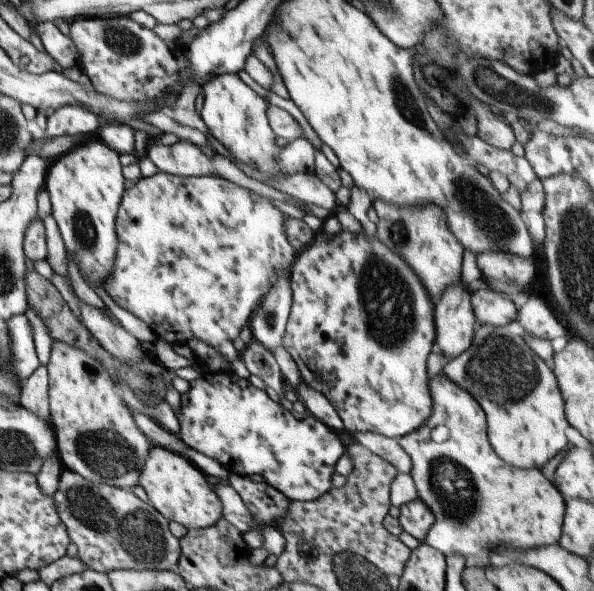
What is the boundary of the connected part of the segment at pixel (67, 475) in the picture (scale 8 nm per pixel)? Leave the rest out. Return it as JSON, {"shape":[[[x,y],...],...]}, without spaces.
{"shape":[[[62,468],[59,486],[53,496],[56,511],[68,531],[70,542],[78,549],[76,557],[82,559],[87,570],[108,573],[114,570],[170,570],[179,562],[181,545],[169,530],[169,521],[148,501],[142,501],[131,488],[119,488],[91,482],[75,471]]]}

